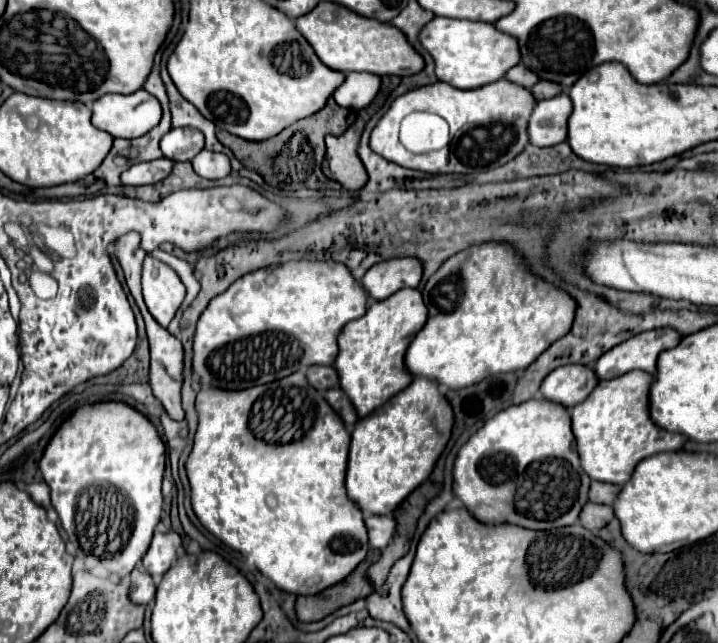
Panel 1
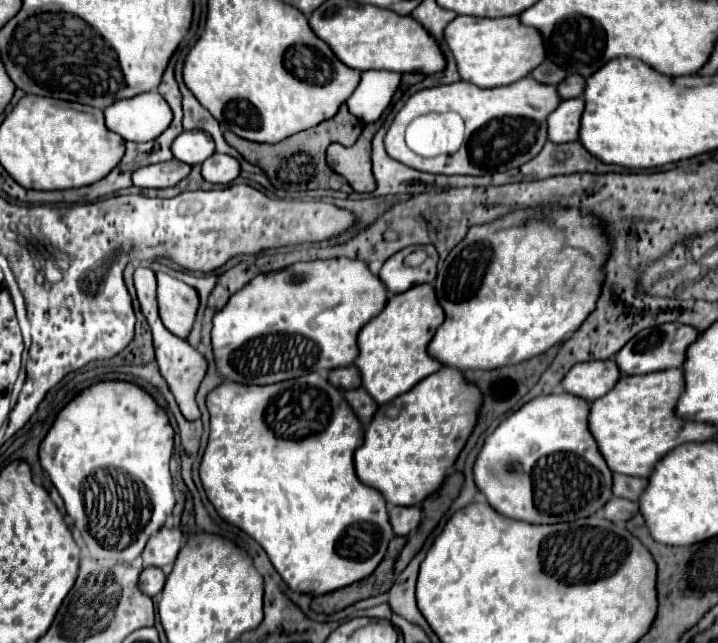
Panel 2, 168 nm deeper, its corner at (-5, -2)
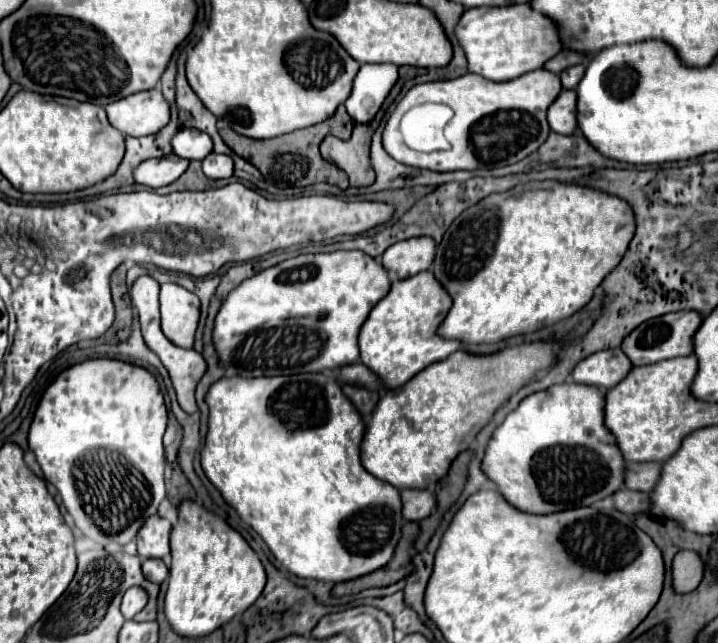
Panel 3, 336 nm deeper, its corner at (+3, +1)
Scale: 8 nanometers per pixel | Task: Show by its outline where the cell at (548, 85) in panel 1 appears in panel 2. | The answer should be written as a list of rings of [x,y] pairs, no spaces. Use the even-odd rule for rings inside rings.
[[[567,75],[559,85],[557,93],[561,99],[571,99],[571,97],[581,97],[585,89],[585,79],[579,75]]]

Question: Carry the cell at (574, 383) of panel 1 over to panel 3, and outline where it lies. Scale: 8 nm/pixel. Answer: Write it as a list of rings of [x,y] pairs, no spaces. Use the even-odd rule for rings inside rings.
[[[621,348],[611,352],[595,352],[575,366],[571,380],[607,390],[619,384],[619,380],[623,380],[631,368],[633,364],[627,360]]]

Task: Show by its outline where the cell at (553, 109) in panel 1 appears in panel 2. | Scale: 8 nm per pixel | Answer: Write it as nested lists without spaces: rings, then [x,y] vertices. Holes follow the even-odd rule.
[[[581,97],[561,101],[559,107],[547,117],[547,139],[553,143],[577,141],[583,105]]]

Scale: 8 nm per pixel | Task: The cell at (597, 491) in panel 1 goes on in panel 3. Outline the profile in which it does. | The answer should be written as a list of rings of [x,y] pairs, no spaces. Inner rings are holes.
[[[627,462],[627,476],[625,486],[631,490],[651,492],[661,476],[661,462],[643,462],[643,464],[629,464]]]

